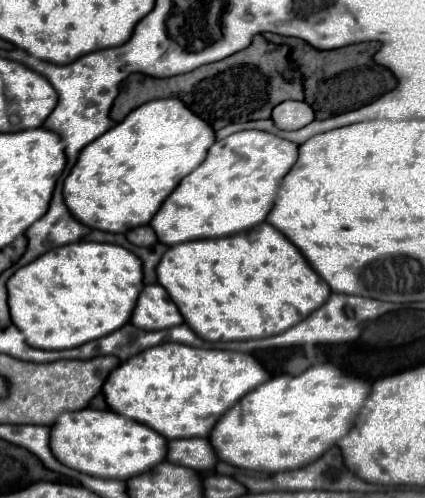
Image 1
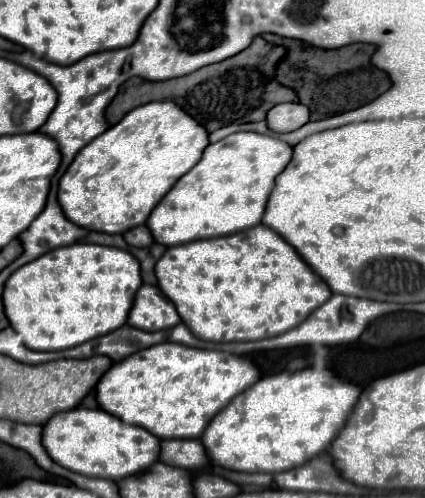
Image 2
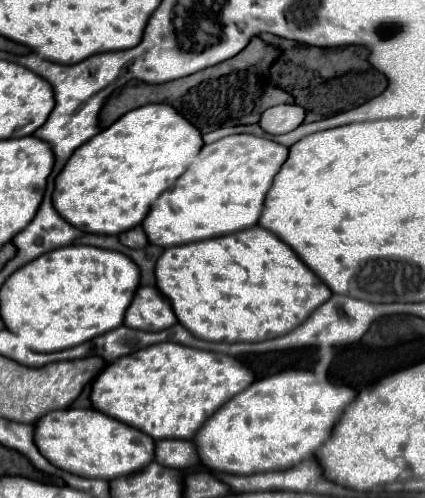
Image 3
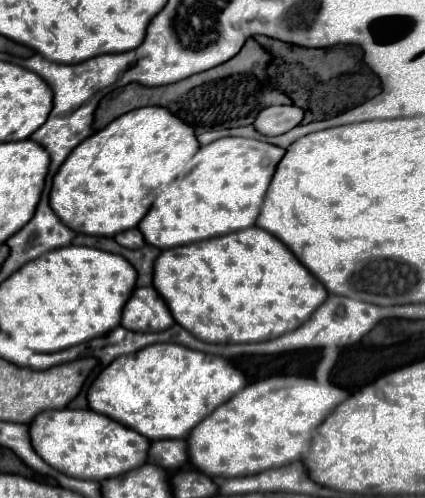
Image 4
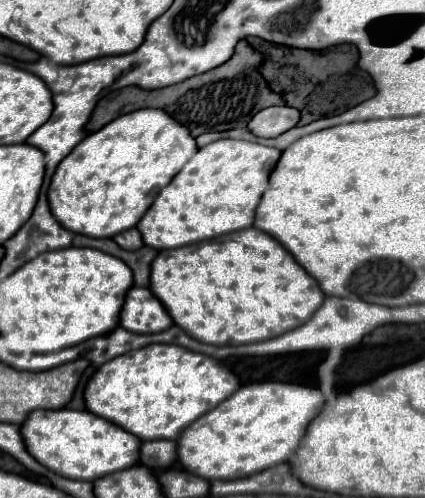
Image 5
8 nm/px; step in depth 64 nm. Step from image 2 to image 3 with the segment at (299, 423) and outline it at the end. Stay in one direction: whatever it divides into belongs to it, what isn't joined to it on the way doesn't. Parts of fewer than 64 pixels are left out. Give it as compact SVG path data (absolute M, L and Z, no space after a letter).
M286 370L236 394L196 434L204 466L230 474L286 470L308 460L332 434L346 406L356 398L350 386L320 380L312 370Z

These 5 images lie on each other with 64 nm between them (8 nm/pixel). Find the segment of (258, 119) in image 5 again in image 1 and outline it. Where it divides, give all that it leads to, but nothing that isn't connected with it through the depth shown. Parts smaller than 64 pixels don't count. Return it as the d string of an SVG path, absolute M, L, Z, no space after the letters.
M288 100L272 110L272 120L280 130L298 130L314 120L314 110L306 102Z

